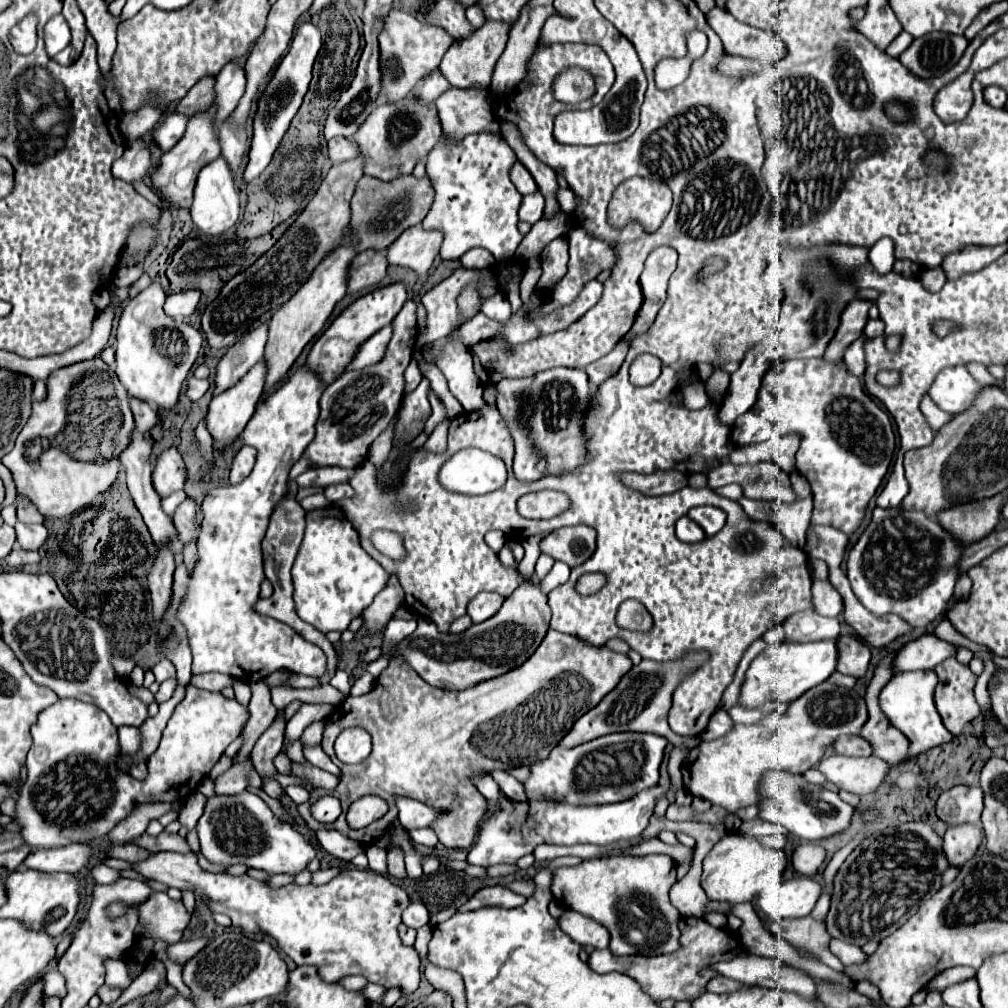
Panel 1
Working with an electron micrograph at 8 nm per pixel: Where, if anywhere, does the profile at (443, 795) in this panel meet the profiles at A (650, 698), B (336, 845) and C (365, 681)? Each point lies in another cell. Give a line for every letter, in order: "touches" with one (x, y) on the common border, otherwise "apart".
A: touches (596, 705)
B: touches (342, 834)
C: touches (365, 693)

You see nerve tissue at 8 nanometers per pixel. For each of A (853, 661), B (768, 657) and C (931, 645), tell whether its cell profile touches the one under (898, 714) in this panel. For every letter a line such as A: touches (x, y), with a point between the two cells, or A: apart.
A: apart
B: apart
C: touches (913, 670)

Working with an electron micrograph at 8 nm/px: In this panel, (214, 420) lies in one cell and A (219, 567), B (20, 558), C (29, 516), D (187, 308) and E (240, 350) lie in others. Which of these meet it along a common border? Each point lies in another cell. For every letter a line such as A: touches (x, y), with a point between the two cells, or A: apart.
A: touches (252, 415)
B: apart
C: apart
D: apart
E: touches (239, 378)

